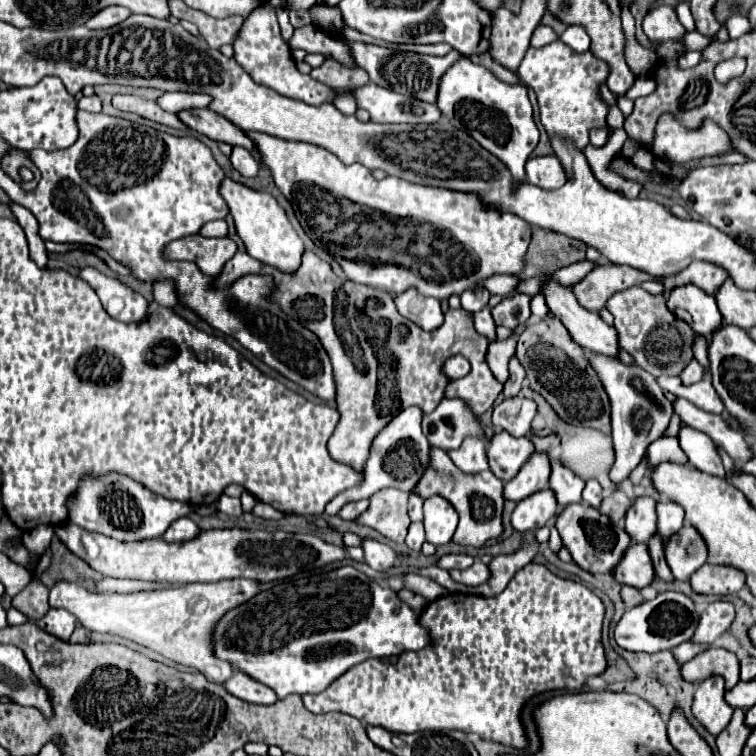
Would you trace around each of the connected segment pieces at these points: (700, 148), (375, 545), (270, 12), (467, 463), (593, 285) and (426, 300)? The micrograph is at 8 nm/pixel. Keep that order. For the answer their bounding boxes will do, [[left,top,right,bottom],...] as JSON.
[[648,113,734,165],[362,539,398,573],[234,5,334,105],[448,437,488,473],[574,265,660,311],[396,287,444,331]]

